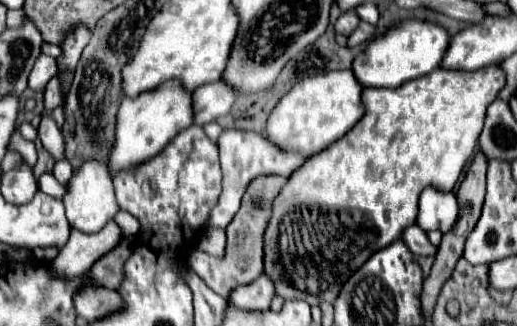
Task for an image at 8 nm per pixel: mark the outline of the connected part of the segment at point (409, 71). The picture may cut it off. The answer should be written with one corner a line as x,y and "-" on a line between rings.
404,18
392,28
388,28
384,34
372,38
362,50
354,64
352,70
362,86
374,86
374,88
396,88
408,80
420,78
430,74
434,68
440,66
446,50
448,50
450,34
444,26
436,22
426,22
418,18

